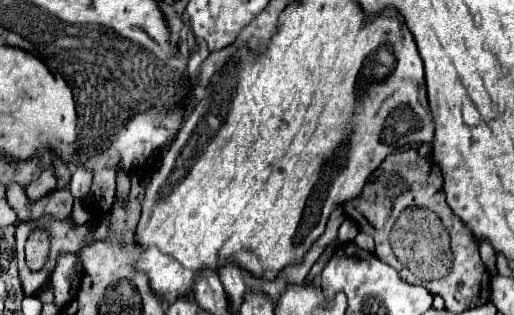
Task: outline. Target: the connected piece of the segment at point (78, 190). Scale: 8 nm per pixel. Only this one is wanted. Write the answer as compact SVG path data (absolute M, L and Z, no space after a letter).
M78 166L76 172L72 174L72 182L70 182L70 192L72 192L72 196L78 198L78 200L84 200L84 198L88 196L90 182L92 182L90 172L84 170L82 166Z

